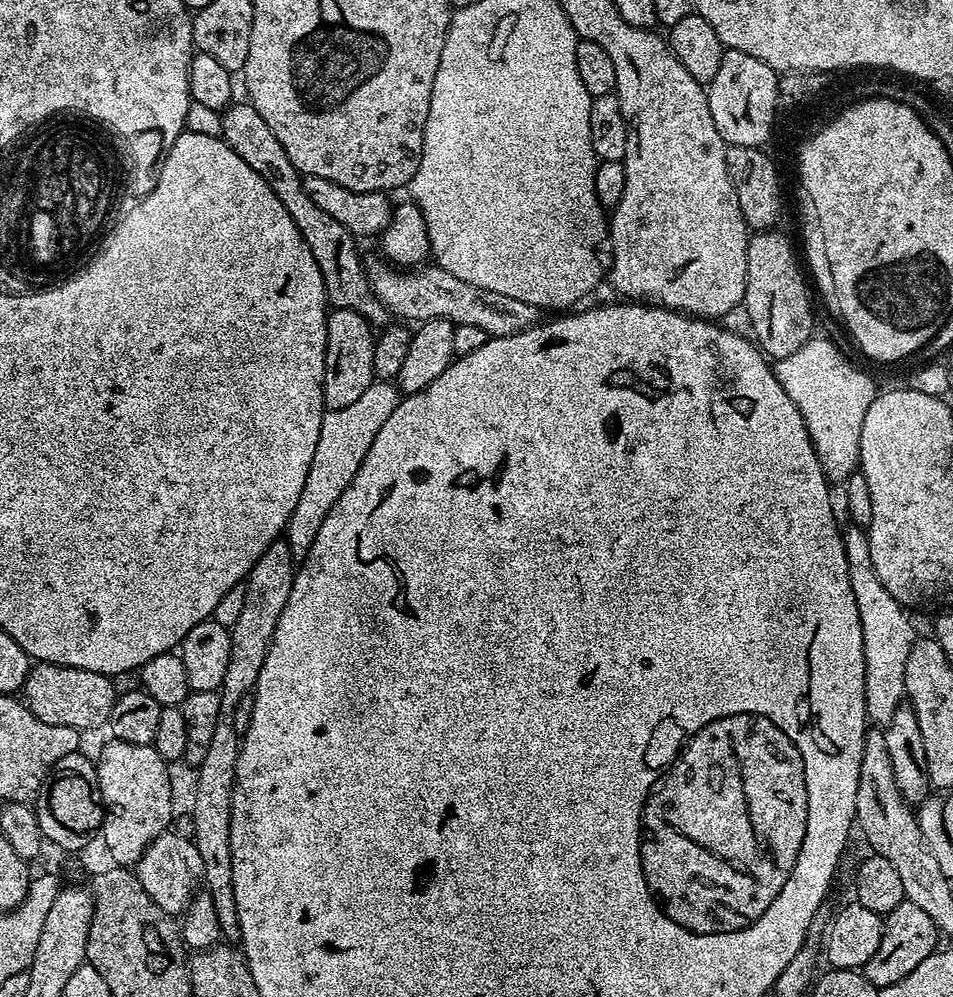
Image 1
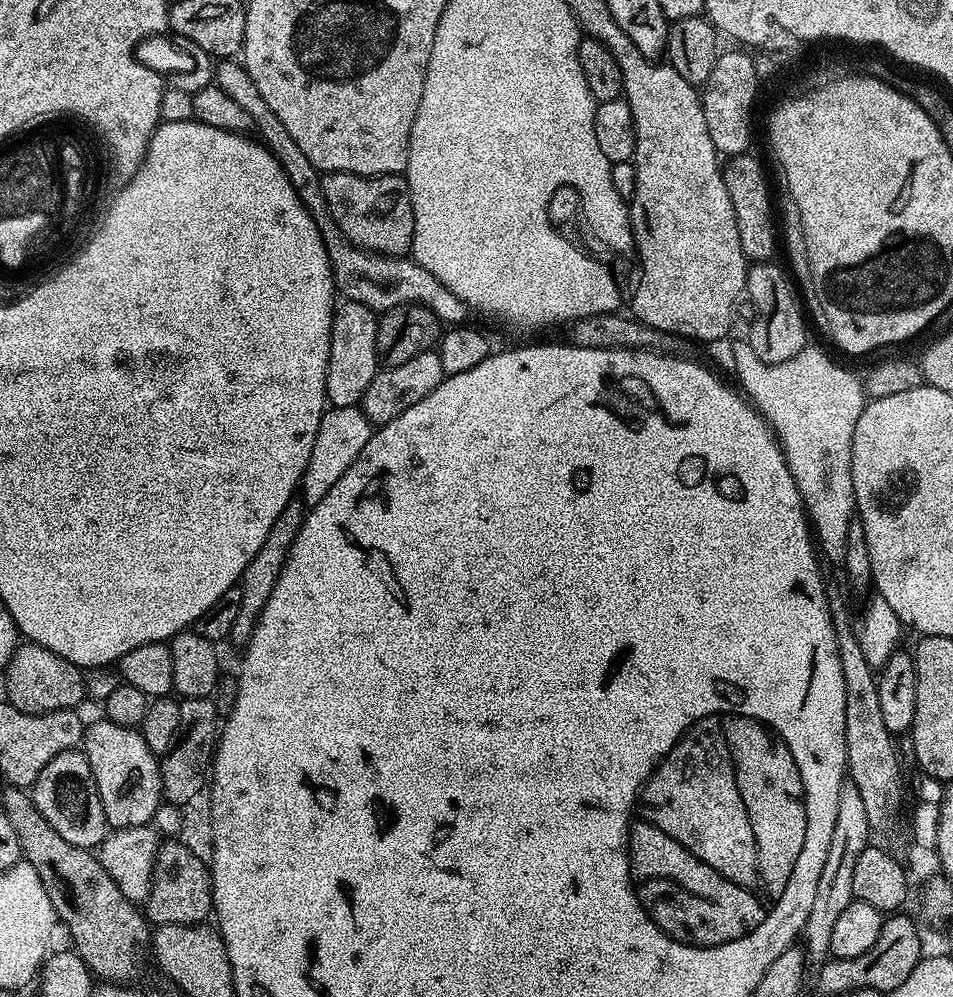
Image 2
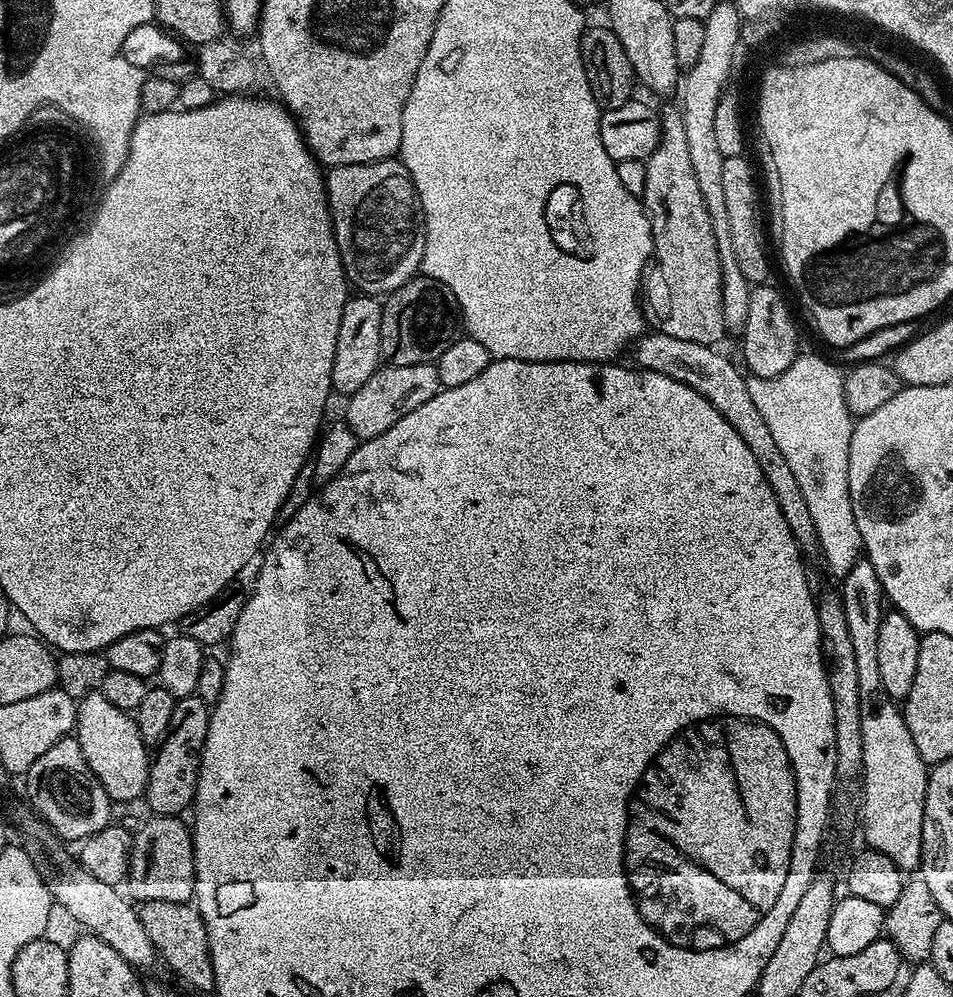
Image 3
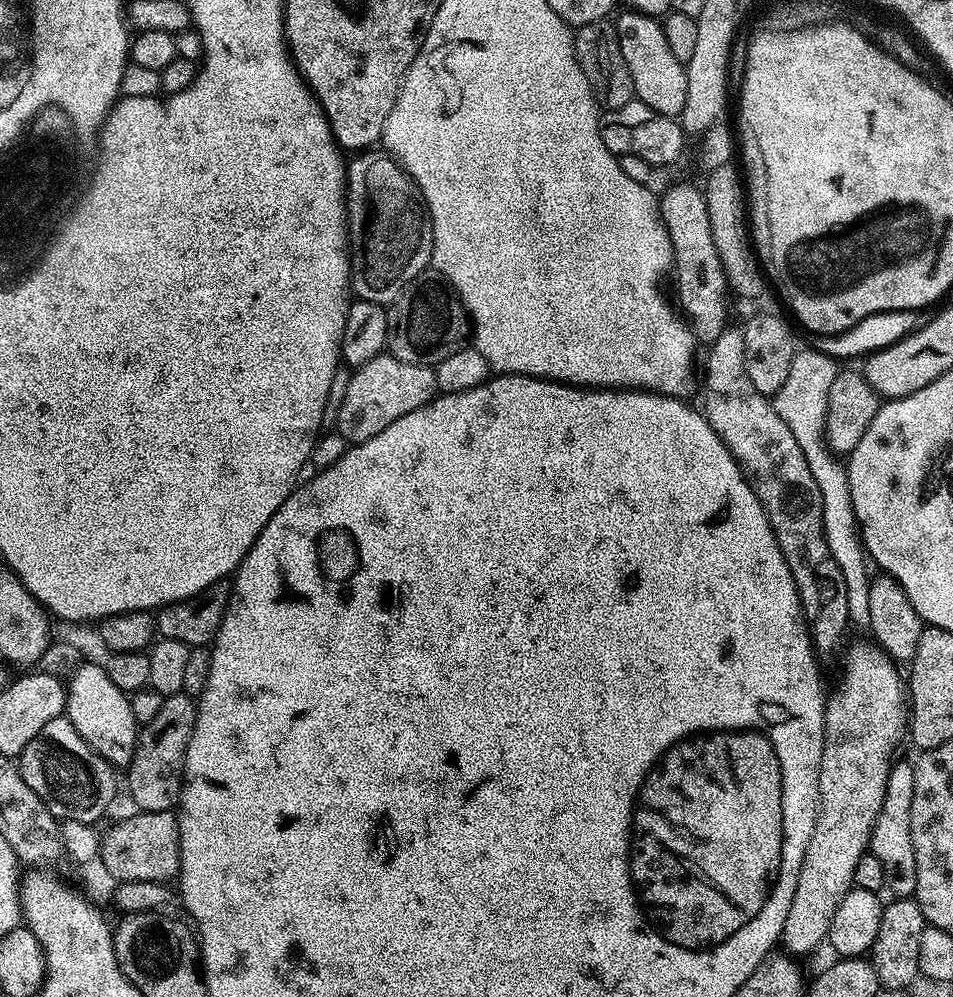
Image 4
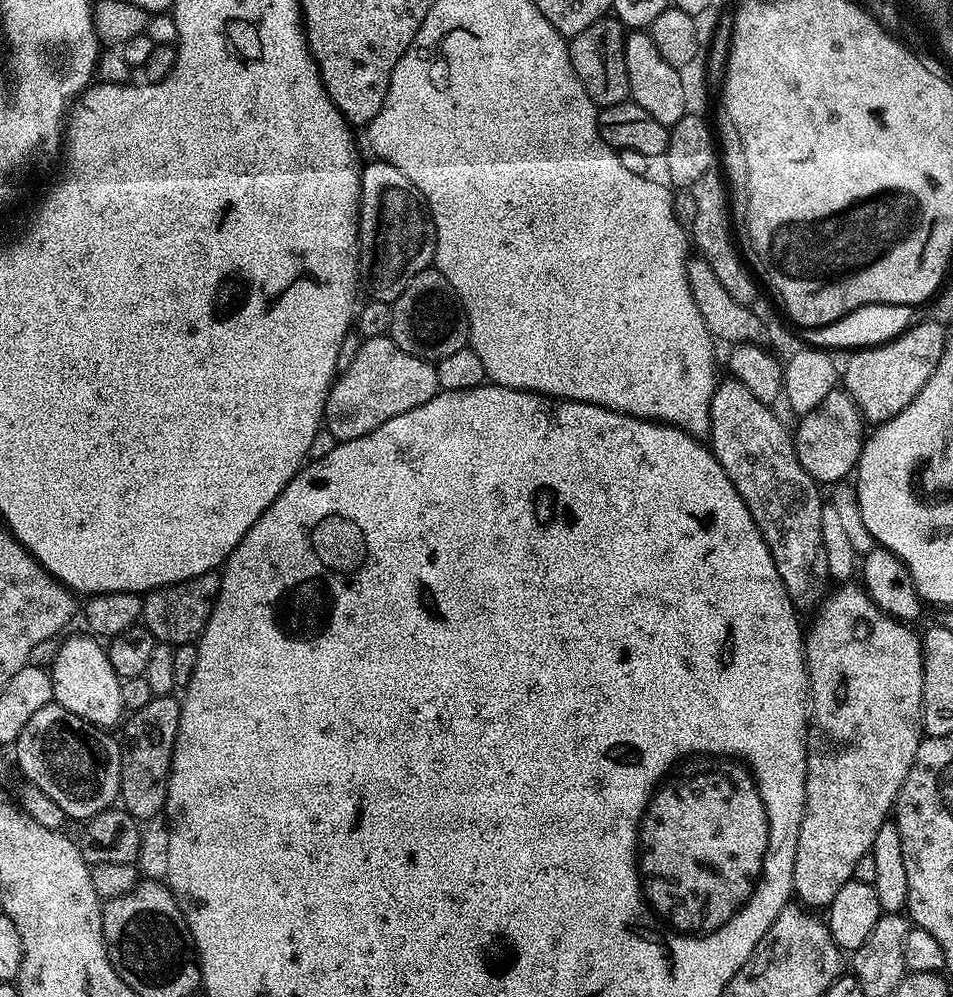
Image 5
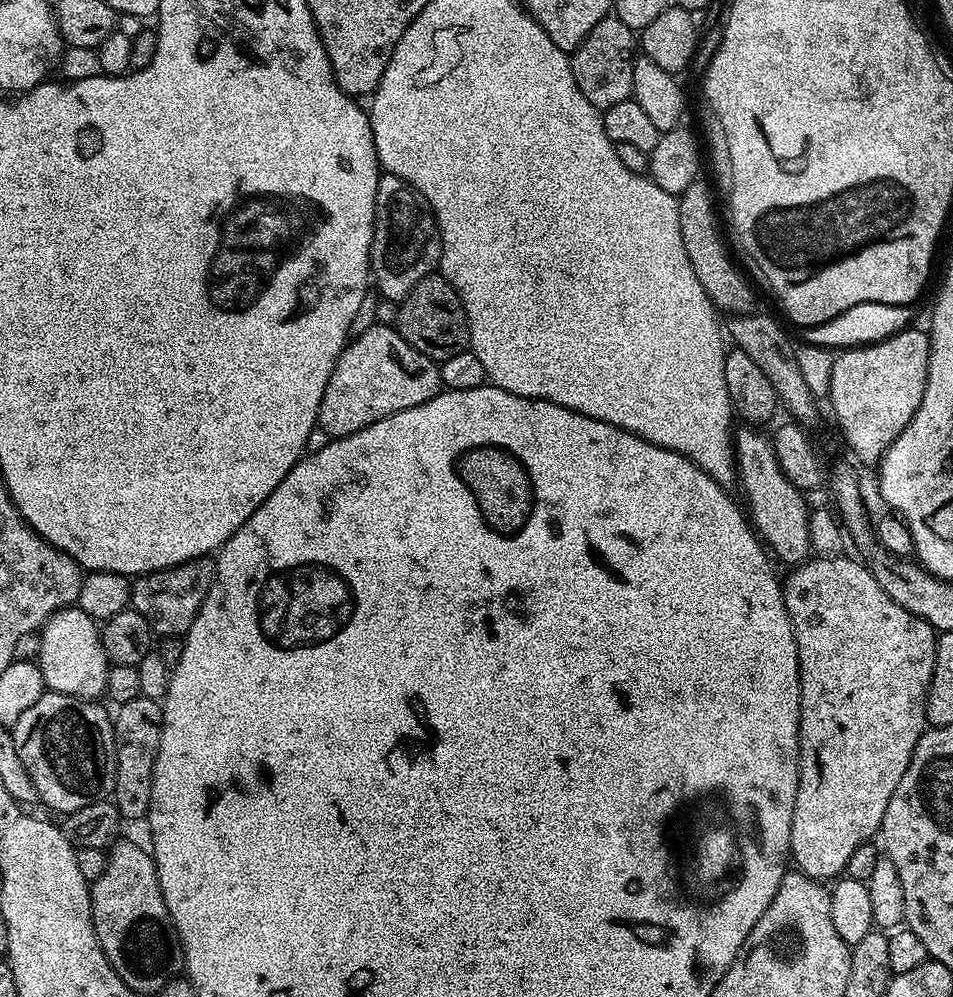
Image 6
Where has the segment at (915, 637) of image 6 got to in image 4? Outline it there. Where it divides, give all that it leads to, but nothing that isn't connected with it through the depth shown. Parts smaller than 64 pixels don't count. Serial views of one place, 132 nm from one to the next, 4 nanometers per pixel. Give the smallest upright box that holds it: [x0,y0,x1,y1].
[780,644,910,958]

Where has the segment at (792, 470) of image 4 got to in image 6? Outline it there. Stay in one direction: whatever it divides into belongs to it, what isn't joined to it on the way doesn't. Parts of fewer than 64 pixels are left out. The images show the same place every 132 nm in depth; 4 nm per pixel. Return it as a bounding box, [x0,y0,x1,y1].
[734,427,813,566]

